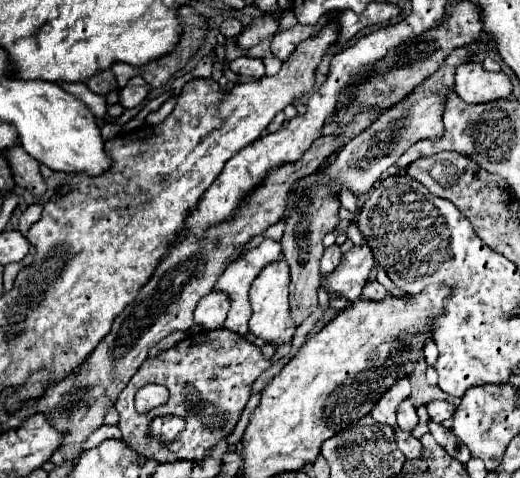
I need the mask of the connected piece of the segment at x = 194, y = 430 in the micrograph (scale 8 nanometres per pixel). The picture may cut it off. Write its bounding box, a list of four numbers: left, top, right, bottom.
[114,328,272,462]

